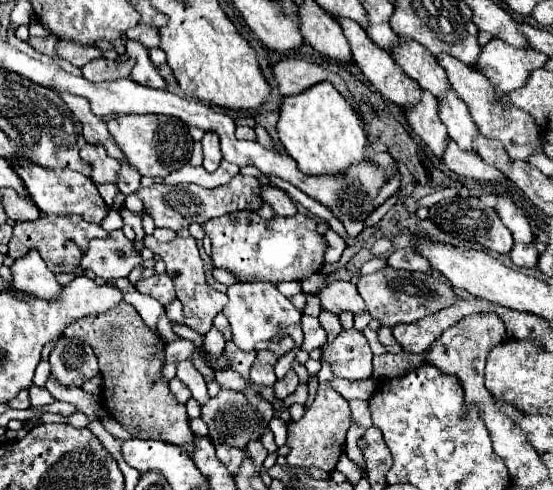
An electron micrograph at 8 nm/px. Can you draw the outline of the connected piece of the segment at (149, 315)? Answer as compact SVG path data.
M120 278L120 280L112 280L120 290L126 290L126 296L124 296L124 300L128 302L128 304L132 304L136 310L138 310L138 314L142 316L142 320L150 326L150 328L154 328L156 330L156 322L158 322L158 316L164 312L164 308L158 304L158 300L152 300L150 296L146 296L146 294L140 294L138 290L134 290L134 286L126 280L126 278Z

